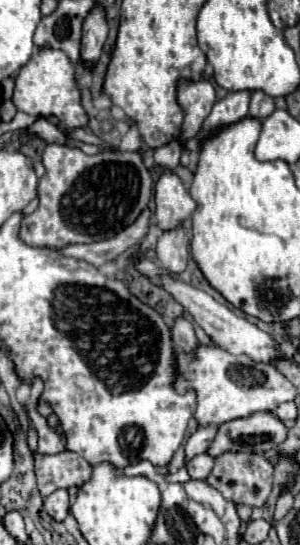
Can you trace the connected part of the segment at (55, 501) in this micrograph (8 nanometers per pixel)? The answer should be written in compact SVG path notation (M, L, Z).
M59 489L45 497L45 511L55 519L63 521L69 515L69 495L65 489Z

